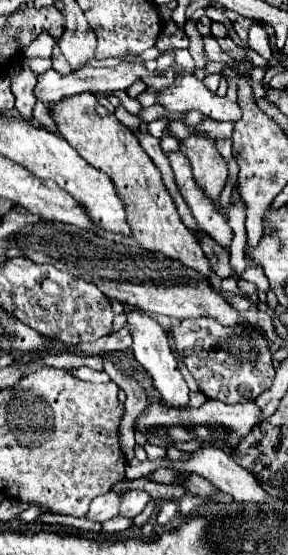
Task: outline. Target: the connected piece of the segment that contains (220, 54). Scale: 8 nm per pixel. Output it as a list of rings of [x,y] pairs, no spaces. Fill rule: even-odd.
[[[208,35],[203,38],[204,43],[204,51],[205,56],[209,63],[218,64],[218,65],[226,65],[230,68],[234,73],[238,74],[239,71],[237,69],[238,62],[231,58],[227,53],[225,53],[218,42],[213,39],[213,36]]]

